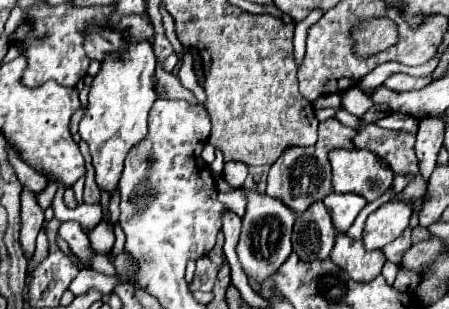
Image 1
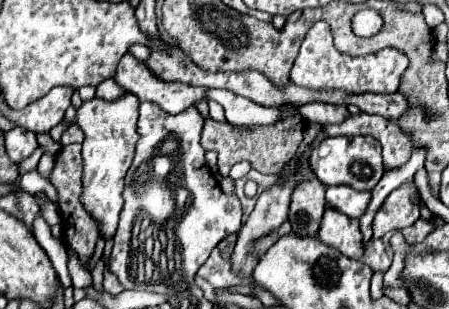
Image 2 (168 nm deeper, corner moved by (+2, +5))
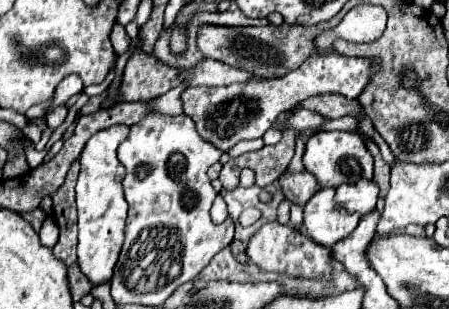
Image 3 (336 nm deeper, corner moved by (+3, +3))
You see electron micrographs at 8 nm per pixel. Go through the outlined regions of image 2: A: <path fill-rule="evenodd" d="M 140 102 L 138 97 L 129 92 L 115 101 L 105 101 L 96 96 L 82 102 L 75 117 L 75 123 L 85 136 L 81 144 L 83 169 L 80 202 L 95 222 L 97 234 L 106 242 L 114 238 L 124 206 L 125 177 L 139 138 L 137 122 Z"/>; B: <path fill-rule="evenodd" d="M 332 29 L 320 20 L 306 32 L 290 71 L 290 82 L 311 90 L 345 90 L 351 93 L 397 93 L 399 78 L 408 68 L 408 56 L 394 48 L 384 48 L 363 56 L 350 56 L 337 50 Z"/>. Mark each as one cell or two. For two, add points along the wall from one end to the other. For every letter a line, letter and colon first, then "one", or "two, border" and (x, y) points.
A: one
B: one

